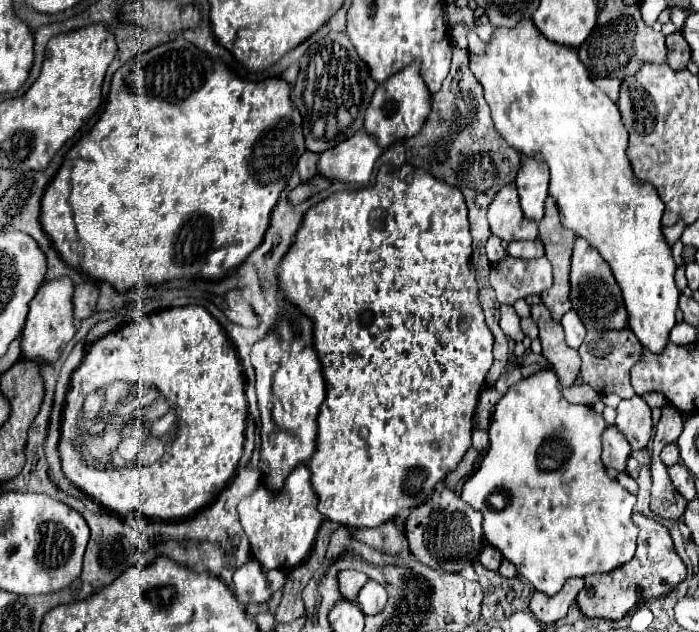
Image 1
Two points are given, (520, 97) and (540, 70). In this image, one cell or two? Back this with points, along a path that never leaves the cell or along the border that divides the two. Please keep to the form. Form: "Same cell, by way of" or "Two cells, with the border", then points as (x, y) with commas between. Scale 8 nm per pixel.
Same cell, by way of (524, 70)

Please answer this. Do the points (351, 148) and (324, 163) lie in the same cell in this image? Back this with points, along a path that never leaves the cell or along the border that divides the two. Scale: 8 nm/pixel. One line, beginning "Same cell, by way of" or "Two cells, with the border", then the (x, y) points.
Same cell, by way of (338, 161)

